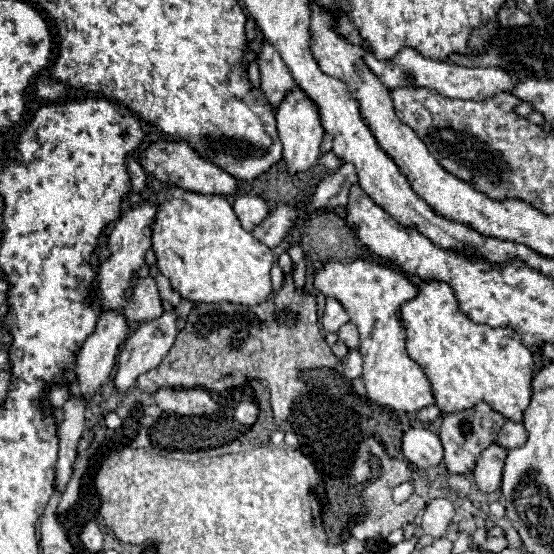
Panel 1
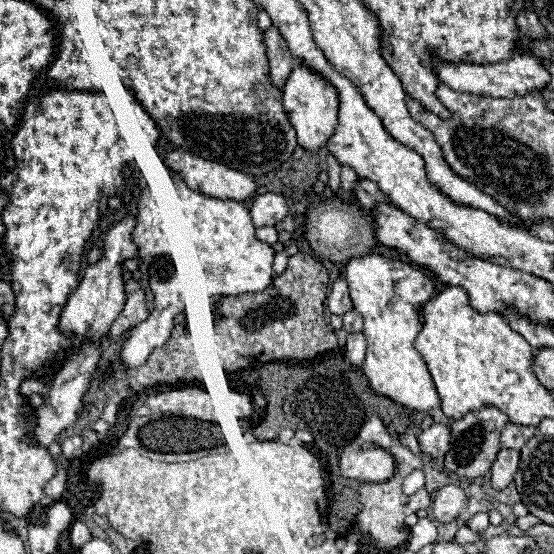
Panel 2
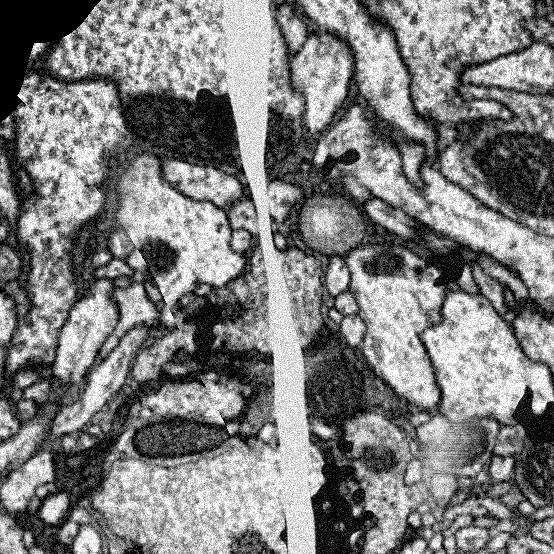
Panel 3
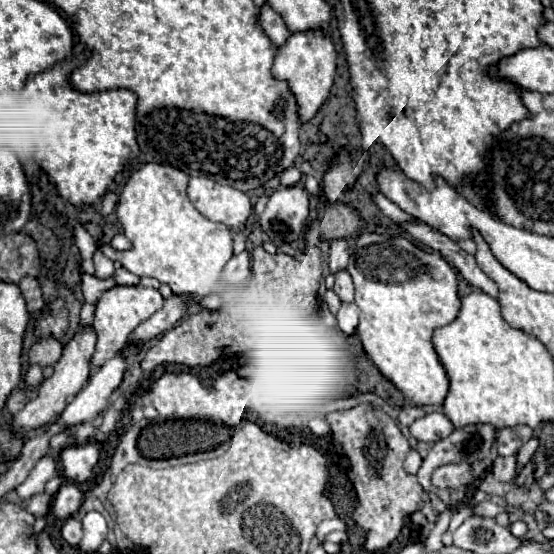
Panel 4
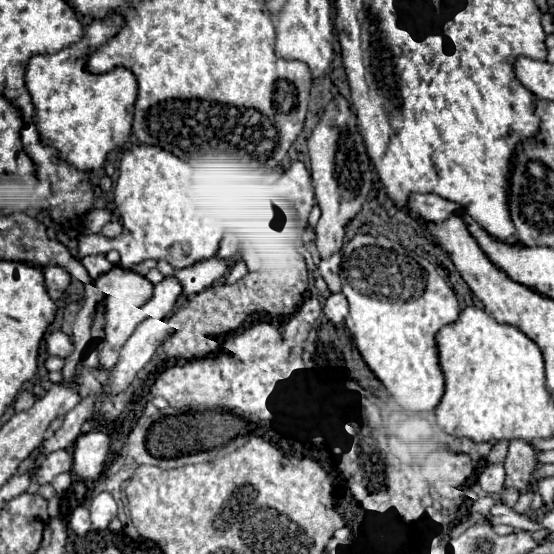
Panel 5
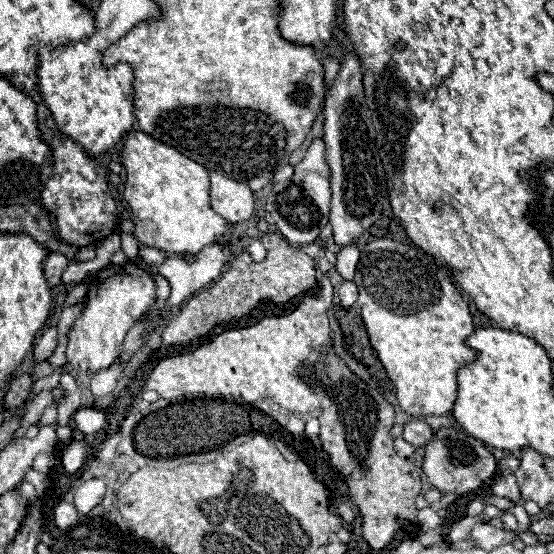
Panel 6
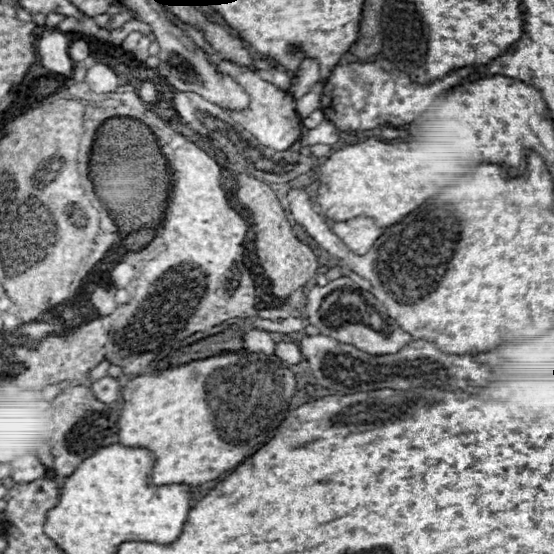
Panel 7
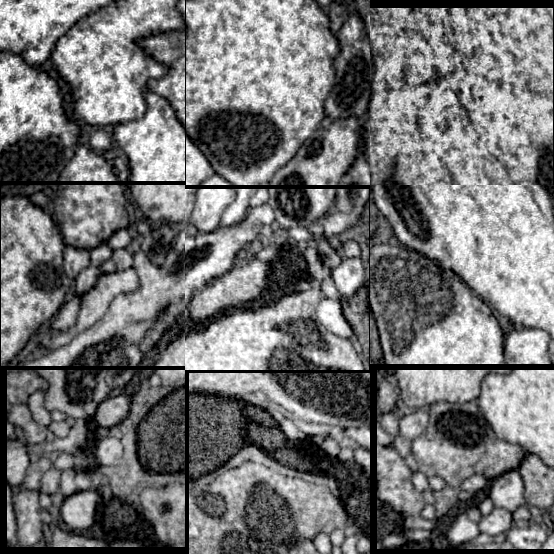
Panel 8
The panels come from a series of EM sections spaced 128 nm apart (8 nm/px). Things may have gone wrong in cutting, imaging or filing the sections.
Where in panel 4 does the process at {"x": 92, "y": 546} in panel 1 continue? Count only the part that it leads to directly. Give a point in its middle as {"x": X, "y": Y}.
{"x": 72, "y": 532}

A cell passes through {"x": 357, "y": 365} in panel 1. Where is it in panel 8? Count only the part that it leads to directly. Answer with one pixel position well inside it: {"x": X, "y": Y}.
{"x": 349, "y": 276}

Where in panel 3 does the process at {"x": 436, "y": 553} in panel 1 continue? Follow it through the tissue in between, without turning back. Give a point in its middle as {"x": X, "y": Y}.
{"x": 470, "y": 539}

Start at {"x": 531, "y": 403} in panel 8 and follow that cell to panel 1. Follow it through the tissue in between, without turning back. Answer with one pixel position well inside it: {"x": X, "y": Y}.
{"x": 467, "y": 364}

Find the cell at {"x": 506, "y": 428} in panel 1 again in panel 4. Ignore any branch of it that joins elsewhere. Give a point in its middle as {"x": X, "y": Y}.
{"x": 510, "y": 440}

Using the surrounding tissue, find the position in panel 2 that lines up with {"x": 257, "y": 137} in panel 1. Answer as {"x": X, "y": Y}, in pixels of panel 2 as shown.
{"x": 265, "y": 134}

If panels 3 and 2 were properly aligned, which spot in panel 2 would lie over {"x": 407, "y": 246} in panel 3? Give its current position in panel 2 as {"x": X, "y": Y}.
{"x": 412, "y": 249}

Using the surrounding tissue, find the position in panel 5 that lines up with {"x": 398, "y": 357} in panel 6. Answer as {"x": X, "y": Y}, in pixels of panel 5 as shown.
{"x": 390, "y": 357}

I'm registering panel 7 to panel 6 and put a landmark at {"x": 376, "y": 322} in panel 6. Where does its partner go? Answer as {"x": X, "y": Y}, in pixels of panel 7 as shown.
{"x": 214, "y": 363}

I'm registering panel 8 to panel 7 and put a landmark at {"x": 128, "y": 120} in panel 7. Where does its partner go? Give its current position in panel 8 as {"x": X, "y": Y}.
{"x": 142, "y": 430}

